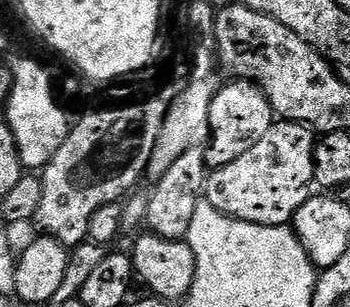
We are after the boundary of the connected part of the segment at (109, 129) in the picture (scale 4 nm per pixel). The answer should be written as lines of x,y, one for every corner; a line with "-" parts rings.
93,110
90,116
70,127
63,146
59,146
39,176
42,201
32,223
37,224
37,232
42,237
55,239
69,250
86,243
95,210
118,203
143,180
146,172
141,164
148,166
157,140
153,124
145,124
141,132
125,132
121,124
125,124
125,116
102,116
99,110

